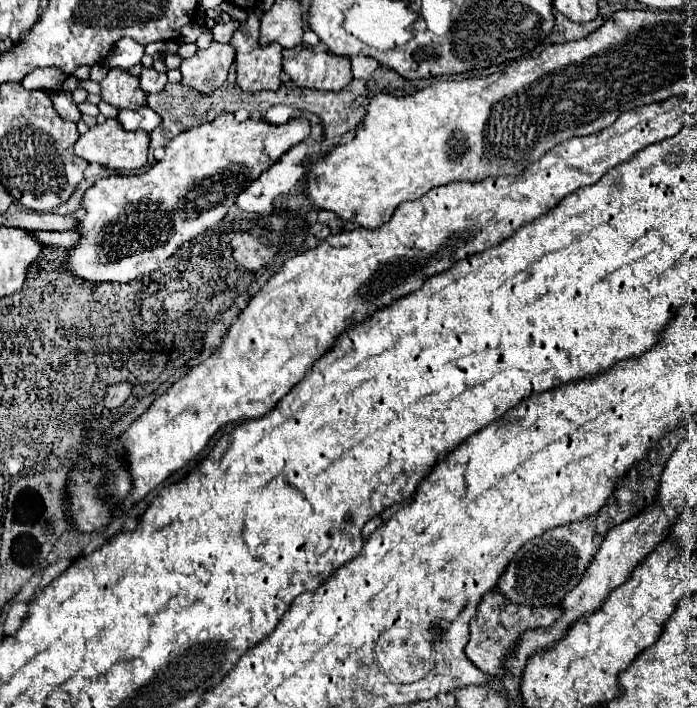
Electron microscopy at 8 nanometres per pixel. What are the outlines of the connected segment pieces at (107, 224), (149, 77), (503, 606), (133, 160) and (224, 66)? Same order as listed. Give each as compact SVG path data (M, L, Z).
M228 112L178 134L166 146L164 158L144 174L100 178L84 192L86 214L76 226L80 242L70 248L60 268L88 282L132 282L156 272L176 248L216 226L234 198L308 134L304 118L272 126L252 118L238 122Z
M142 68L140 74L140 86L146 94L156 94L162 92L166 86L166 72L158 72L154 68Z
M490 590L488 594L482 596L476 618L472 618L472 622L470 622L470 642L466 644L466 656L484 674L502 676L504 674L502 662L506 660L506 654L510 654L510 650L514 648L518 636L524 630L550 628L550 624L556 622L558 614L562 614L562 610L558 606L542 606L542 608L518 606L518 604L506 600L504 596L500 596L496 590Z
M112 118L106 120L104 124L92 126L86 134L82 134L74 146L74 154L88 162L96 162L108 170L138 170L146 164L148 144L150 144L150 136L144 130L126 132L122 130L122 126L118 126L116 118Z
M212 42L206 50L196 52L188 60L182 60L182 84L198 90L200 94L212 94L228 78L234 56L236 54L232 44Z

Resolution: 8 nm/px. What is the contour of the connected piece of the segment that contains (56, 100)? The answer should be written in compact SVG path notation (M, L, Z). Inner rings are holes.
M48 90L48 94L50 94L50 100L52 100L56 112L58 112L62 118L72 120L72 122L78 122L78 120L80 120L82 114L80 114L80 110L76 108L70 92L56 92L56 94L54 94L52 90Z

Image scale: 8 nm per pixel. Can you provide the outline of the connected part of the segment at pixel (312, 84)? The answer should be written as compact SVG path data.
M310 48L300 50L292 60L284 60L284 72L300 88L340 92L352 82L350 60L330 52L314 52Z

